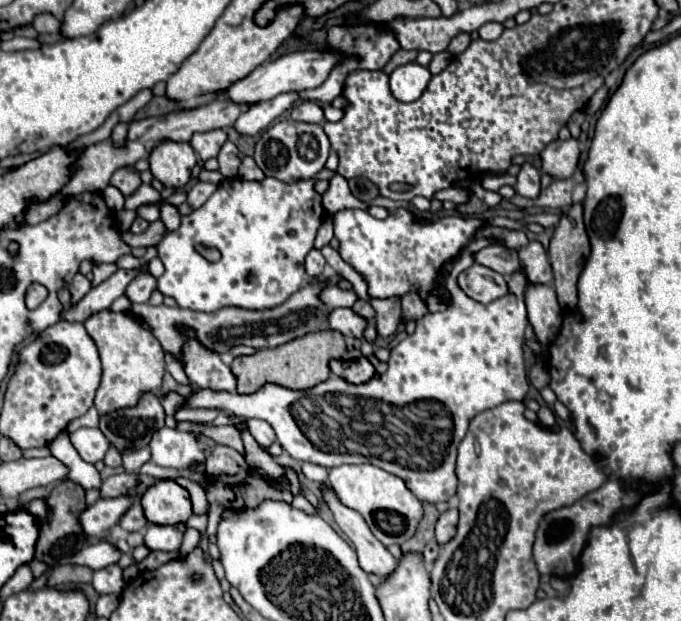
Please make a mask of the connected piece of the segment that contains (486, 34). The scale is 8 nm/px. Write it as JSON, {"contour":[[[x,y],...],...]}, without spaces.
{"contour":[[[486,23],[486,25],[482,25],[478,29],[478,35],[484,41],[494,41],[494,39],[498,39],[502,35],[502,31],[504,31],[502,23]]]}

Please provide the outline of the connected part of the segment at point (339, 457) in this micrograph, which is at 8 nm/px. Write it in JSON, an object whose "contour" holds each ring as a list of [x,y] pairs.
{"contour":[[[480,237],[468,245],[462,259],[458,259],[454,269],[448,273],[448,287],[452,287],[454,303],[446,311],[428,313],[416,321],[416,331],[390,351],[388,371],[384,375],[374,375],[362,385],[352,385],[336,375],[330,375],[326,381],[306,391],[294,391],[282,385],[266,383],[250,395],[240,395],[238,391],[200,389],[192,385],[190,395],[184,397],[184,409],[226,409],[242,419],[264,419],[274,427],[278,443],[298,461],[316,463],[326,469],[344,463],[372,463],[388,473],[398,475],[420,501],[448,501],[452,495],[456,495],[458,485],[458,477],[454,473],[456,449],[464,439],[472,417],[486,409],[498,407],[504,401],[524,401],[528,393],[522,347],[524,329],[528,325],[524,299],[510,293],[496,299],[494,303],[482,305],[466,297],[456,285],[456,275],[474,263],[472,253],[486,247],[488,243],[500,241],[492,237]]]}

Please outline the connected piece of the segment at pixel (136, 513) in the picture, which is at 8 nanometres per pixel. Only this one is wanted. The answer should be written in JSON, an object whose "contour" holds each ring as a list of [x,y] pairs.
{"contour":[[[138,501],[132,503],[132,507],[130,507],[130,509],[120,517],[120,521],[118,521],[118,525],[120,525],[122,529],[126,529],[126,531],[140,531],[146,523],[148,523],[148,521],[146,521],[144,511],[140,509],[140,503],[138,503]]]}

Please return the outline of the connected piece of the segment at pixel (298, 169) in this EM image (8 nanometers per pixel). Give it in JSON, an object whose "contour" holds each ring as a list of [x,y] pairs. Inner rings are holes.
{"contour":[[[278,121],[268,127],[254,147],[254,161],[264,171],[266,177],[274,177],[284,183],[294,183],[314,177],[324,169],[330,153],[330,141],[318,123],[298,123],[298,121]]]}

